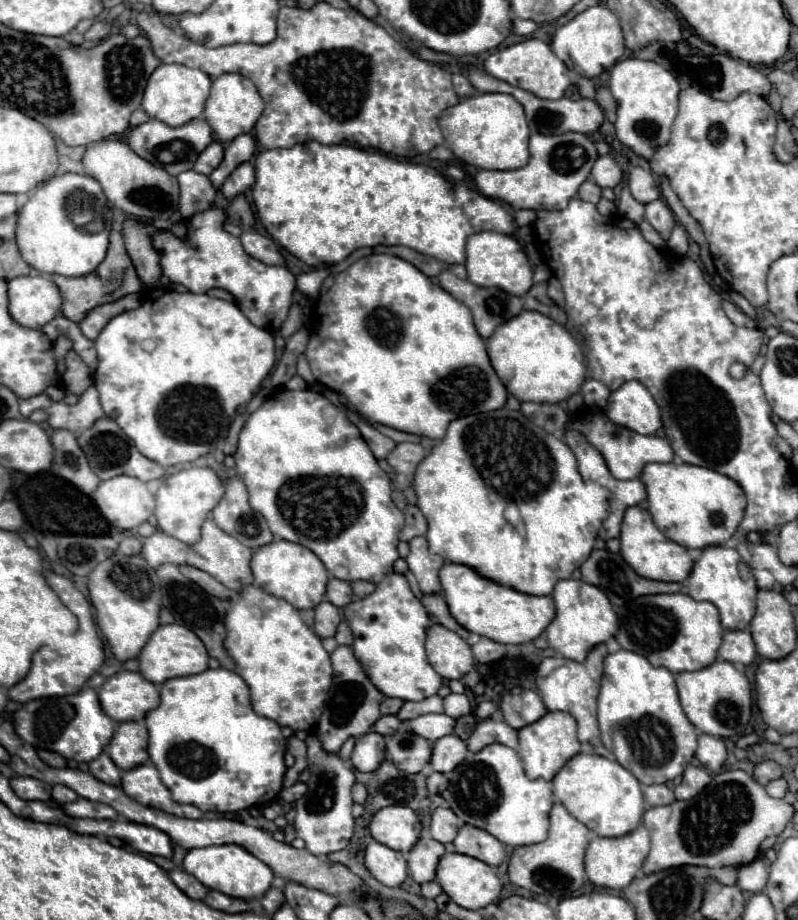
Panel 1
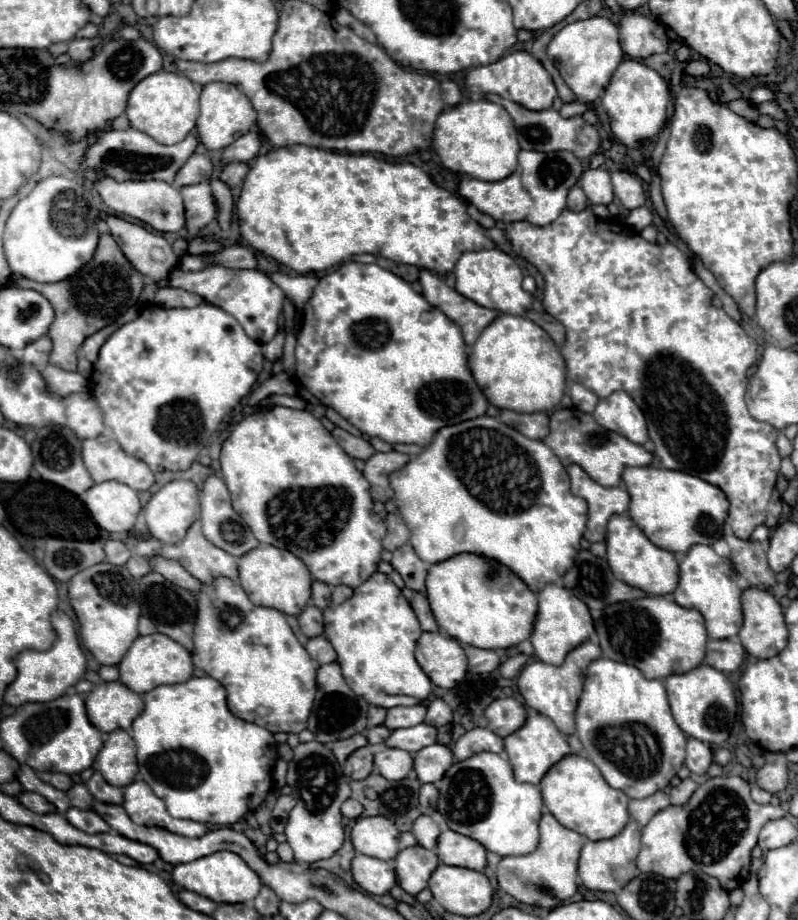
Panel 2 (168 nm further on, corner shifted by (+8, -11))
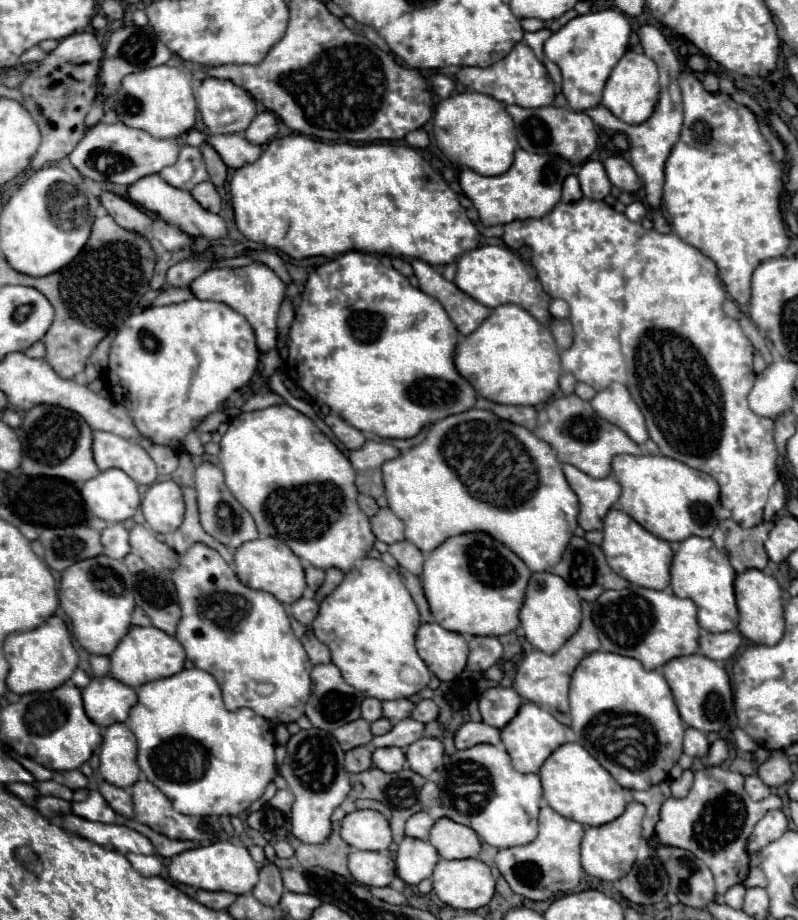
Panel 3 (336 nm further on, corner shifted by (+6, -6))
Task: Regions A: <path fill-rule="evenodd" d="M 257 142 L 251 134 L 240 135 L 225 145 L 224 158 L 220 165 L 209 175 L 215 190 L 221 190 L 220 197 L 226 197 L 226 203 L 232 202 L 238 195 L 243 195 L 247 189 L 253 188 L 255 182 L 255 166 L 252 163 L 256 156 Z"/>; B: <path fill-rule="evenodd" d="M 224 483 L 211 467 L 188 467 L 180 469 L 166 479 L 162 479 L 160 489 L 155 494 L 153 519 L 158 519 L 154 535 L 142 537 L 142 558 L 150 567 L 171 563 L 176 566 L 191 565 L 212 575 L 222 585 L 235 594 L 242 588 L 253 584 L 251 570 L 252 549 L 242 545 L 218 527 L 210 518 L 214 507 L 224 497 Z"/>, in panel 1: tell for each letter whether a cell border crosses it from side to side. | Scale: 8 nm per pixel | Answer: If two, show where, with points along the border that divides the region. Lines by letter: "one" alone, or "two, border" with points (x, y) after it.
A: two, border (251, 162), (242, 162), (221, 184), (221, 189)
B: two, border (209, 517), (201, 524), (200, 537), (193, 544), (187, 544), (156, 529)

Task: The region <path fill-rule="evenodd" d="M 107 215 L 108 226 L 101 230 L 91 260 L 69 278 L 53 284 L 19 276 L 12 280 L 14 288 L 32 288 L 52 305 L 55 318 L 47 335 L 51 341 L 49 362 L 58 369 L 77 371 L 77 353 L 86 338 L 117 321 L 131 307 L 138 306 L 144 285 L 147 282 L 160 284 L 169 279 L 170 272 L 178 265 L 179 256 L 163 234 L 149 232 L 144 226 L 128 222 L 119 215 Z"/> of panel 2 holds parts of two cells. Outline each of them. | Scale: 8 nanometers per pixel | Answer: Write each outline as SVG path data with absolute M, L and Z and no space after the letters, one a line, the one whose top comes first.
M110 213L107 215L106 224L108 224L108 226L105 226L105 228L112 237L114 237L114 240L116 240L116 243L118 243L120 250L122 250L126 258L129 258L132 266L134 266L138 272L144 274L148 282L160 284L161 281L169 279L170 272L174 270L174 268L177 268L179 256L174 253L172 249L173 246L163 234L149 232L144 226L128 222L119 215Z
M102 229L91 260L69 278L53 284L45 284L16 276L11 286L32 288L50 302L55 313L47 335L51 341L50 365L62 370L77 371L77 353L86 338L117 321L117 318L131 307L138 306L140 293L147 282L144 274L138 272L130 263L129 258L126 258L120 250L109 231Z

